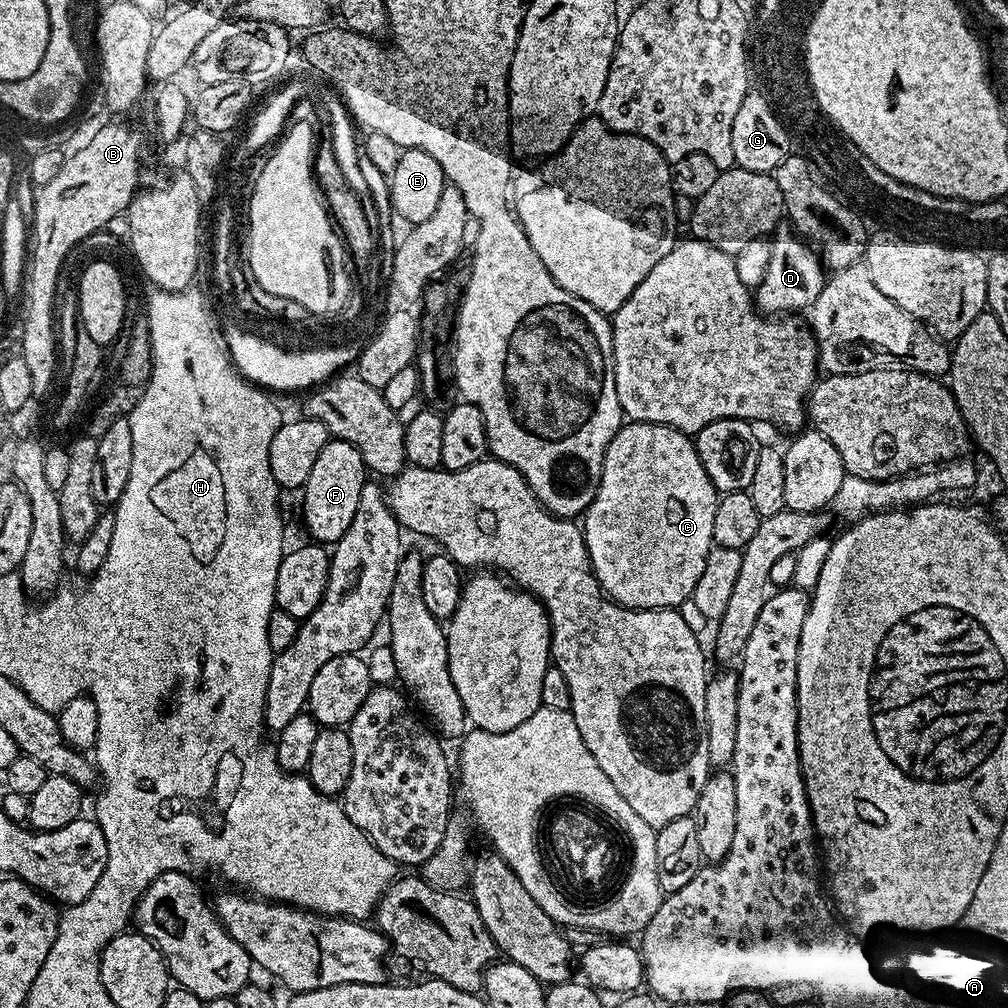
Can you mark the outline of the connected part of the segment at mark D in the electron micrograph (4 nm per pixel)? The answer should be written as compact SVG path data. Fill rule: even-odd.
M777 224L775 232L771 233L771 240L768 261L764 264L764 277L761 278L760 285L754 288L754 303L764 314L803 313L811 308L814 298L822 294L826 269L820 257L816 255L816 250L796 235L791 224Z

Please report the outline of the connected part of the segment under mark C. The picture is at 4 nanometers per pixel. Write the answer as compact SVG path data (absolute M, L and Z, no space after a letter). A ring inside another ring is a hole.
M639 422L625 423L616 431L614 438L606 446L606 454L602 462L600 485L598 486L590 506L584 511L582 517L582 531L588 557L592 563L592 573L596 581L604 589L604 595L626 608L674 608L679 609L682 602L692 598L694 586L698 586L698 577L706 567L706 554L713 548L712 535L714 534L714 510L718 493L716 487L710 482L702 462L698 458L693 437L687 432L679 432L670 426L661 424L641 424Z

